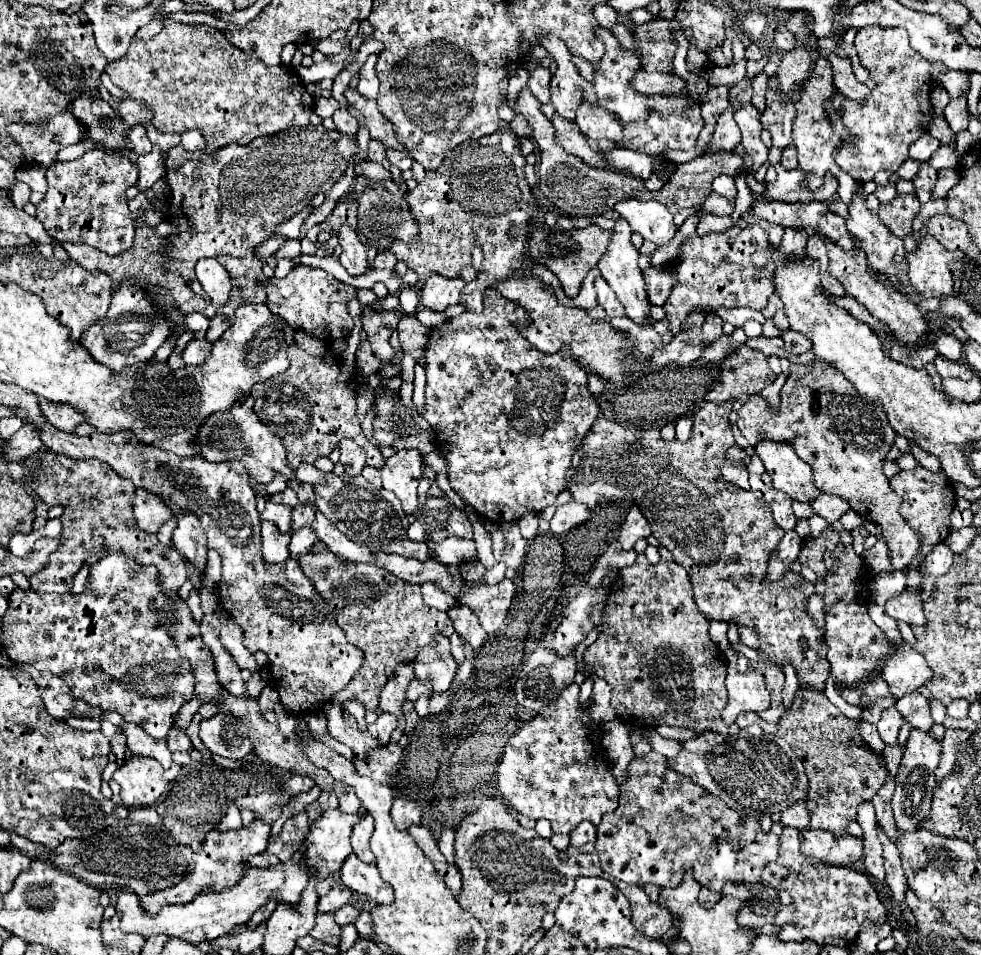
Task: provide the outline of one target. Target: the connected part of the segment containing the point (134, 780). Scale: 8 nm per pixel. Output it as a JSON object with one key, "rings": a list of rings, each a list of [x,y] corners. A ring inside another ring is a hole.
{"rings":[[[132,756],[112,776],[120,784],[120,798],[124,806],[150,806],[166,792],[166,786],[178,776],[180,766],[172,764],[168,770],[152,758]]]}

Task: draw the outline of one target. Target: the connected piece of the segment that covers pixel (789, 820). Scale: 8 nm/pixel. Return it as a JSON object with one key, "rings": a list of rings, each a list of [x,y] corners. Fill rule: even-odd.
{"rings":[[[798,800],[794,802],[790,808],[786,808],[782,814],[780,814],[780,822],[784,826],[792,826],[792,828],[808,828],[808,808],[804,804],[804,800]]]}

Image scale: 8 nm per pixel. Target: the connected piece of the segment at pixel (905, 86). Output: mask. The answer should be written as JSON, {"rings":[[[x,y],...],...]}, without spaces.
{"rings":[[[868,26],[858,30],[854,46],[858,50],[860,64],[870,72],[874,90],[866,100],[834,98],[834,106],[842,116],[844,128],[854,142],[844,140],[834,154],[836,164],[858,182],[868,182],[878,170],[896,172],[908,158],[908,148],[930,126],[934,114],[930,104],[930,92],[938,84],[936,78],[948,72],[946,64],[924,60],[908,42],[904,28],[880,28]]]}

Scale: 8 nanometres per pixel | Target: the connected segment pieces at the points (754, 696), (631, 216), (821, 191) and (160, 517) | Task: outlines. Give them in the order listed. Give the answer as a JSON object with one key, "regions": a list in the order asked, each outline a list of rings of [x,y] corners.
{"regions":[[[[756,670],[734,672],[726,676],[728,704],[722,710],[722,720],[734,724],[740,712],[760,712],[770,706],[770,694],[764,684],[764,676]]],[[[624,200],[616,204],[614,212],[618,216],[624,216],[634,232],[642,234],[644,240],[654,242],[656,246],[668,244],[676,234],[674,216],[668,212],[668,208],[656,200],[640,202],[640,200]]],[[[826,174],[826,176],[824,176],[824,184],[814,192],[814,196],[812,196],[812,192],[810,192],[810,198],[822,200],[822,196],[832,196],[836,190],[838,190],[838,180],[836,180],[832,174]]],[[[136,490],[132,498],[132,510],[136,524],[142,532],[158,532],[158,528],[172,516],[168,506],[150,492]]]]}

